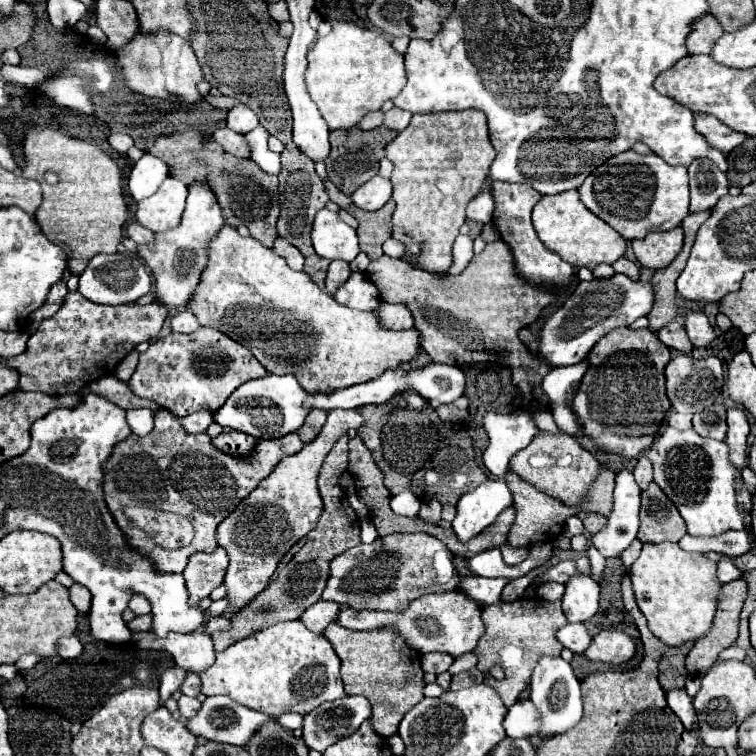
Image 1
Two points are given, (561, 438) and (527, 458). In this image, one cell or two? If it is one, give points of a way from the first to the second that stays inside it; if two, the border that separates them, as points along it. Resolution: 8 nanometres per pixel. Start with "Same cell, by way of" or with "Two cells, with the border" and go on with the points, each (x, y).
Same cell, by way of (528, 453), (526, 456)

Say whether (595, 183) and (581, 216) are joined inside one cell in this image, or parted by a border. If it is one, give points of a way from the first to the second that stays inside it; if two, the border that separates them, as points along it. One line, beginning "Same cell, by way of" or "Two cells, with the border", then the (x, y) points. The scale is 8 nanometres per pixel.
Two cells, with the border (578, 190), (583, 205), (597, 215), (597, 217), (603, 219), (605, 223), (608, 223), (626, 240)

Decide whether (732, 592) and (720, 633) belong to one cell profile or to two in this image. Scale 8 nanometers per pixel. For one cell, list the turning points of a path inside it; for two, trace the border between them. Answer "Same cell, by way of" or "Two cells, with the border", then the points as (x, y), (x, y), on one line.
Same cell, by way of (731, 615)

